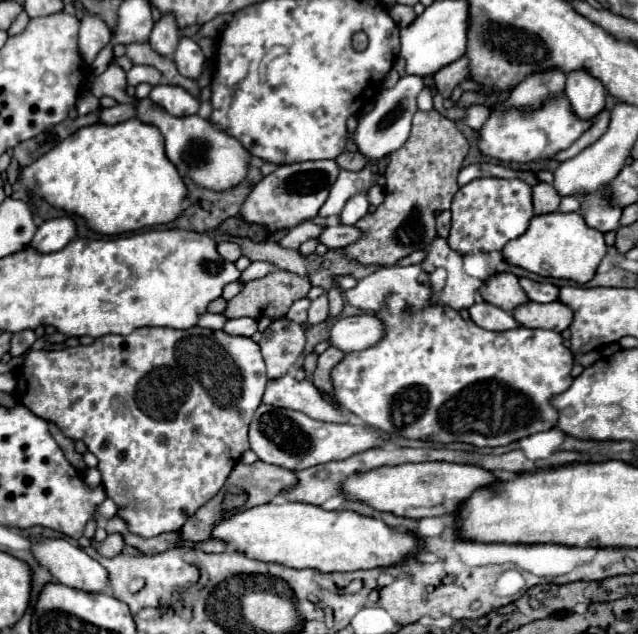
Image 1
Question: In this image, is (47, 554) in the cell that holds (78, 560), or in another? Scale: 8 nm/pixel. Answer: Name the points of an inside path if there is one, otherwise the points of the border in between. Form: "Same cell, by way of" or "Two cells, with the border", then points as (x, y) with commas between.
Same cell, by way of (62, 560)

